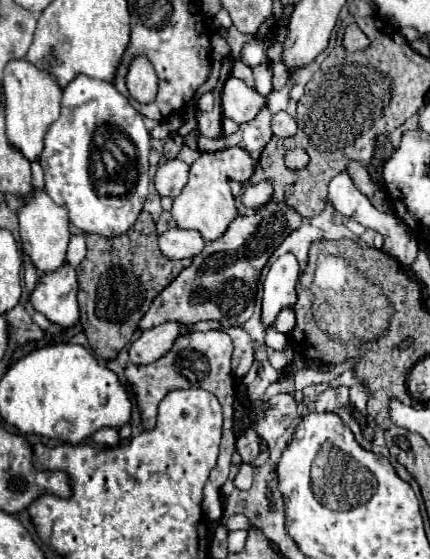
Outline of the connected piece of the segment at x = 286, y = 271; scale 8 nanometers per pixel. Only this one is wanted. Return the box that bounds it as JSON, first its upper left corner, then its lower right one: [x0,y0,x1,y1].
[261,254,299,350]

